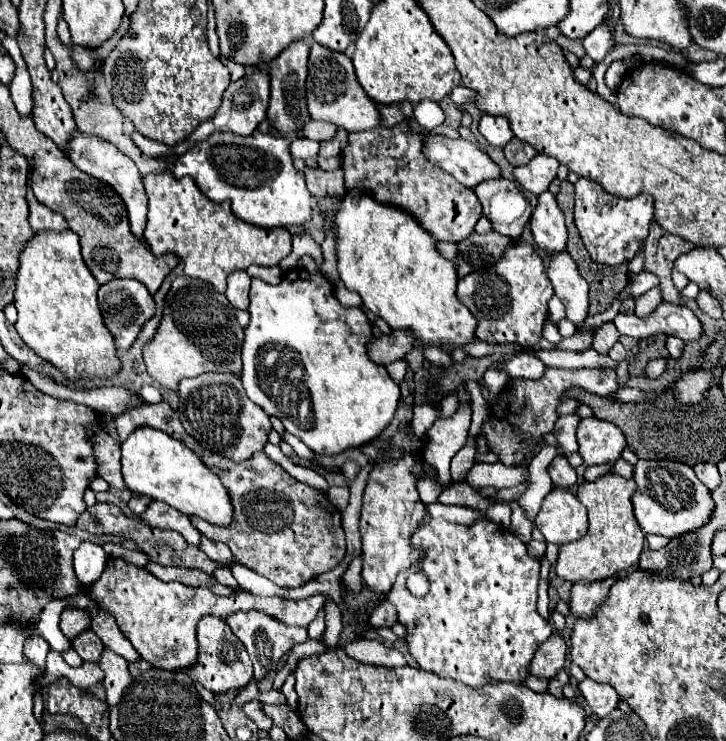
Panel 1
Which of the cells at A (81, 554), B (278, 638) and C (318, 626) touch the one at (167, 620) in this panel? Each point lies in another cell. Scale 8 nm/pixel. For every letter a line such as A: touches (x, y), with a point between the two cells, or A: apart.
A: touches (101, 574)
B: touches (268, 615)
C: touches (315, 617)

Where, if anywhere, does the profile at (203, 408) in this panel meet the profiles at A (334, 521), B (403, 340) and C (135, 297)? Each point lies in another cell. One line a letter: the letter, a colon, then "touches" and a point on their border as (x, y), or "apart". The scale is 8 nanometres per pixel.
A: touches (208, 448)
B: apart
C: apart

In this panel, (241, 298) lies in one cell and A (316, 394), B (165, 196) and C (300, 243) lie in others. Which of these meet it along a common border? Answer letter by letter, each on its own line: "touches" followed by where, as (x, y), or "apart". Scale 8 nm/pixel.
A: touches (248, 293)
B: touches (229, 275)
C: apart

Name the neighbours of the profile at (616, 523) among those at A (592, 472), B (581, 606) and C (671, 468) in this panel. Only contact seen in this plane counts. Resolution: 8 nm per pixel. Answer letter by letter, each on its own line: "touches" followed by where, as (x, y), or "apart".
A: touches (598, 478)
B: touches (594, 582)
C: touches (632, 506)

